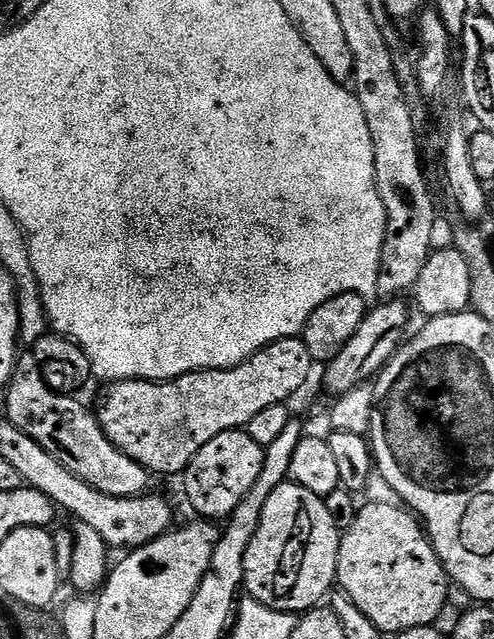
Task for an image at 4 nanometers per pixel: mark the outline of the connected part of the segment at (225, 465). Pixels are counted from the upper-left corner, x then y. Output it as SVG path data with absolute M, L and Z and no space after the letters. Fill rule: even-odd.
M232 429L215 435L215 439L204 445L195 459L191 459L183 474L185 497L197 512L194 514L205 519L228 519L255 484L259 471L263 469L264 455L265 449L251 439L248 431Z

